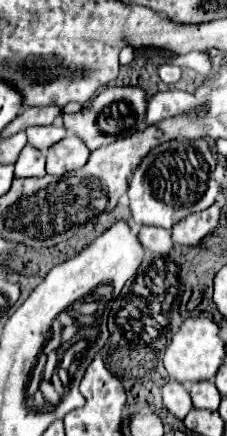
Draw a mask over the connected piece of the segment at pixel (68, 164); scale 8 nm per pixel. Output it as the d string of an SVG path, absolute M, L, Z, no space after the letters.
M66 135L62 141L52 145L46 155L46 171L50 175L62 175L74 169L80 169L88 161L88 147L80 137L76 135Z

